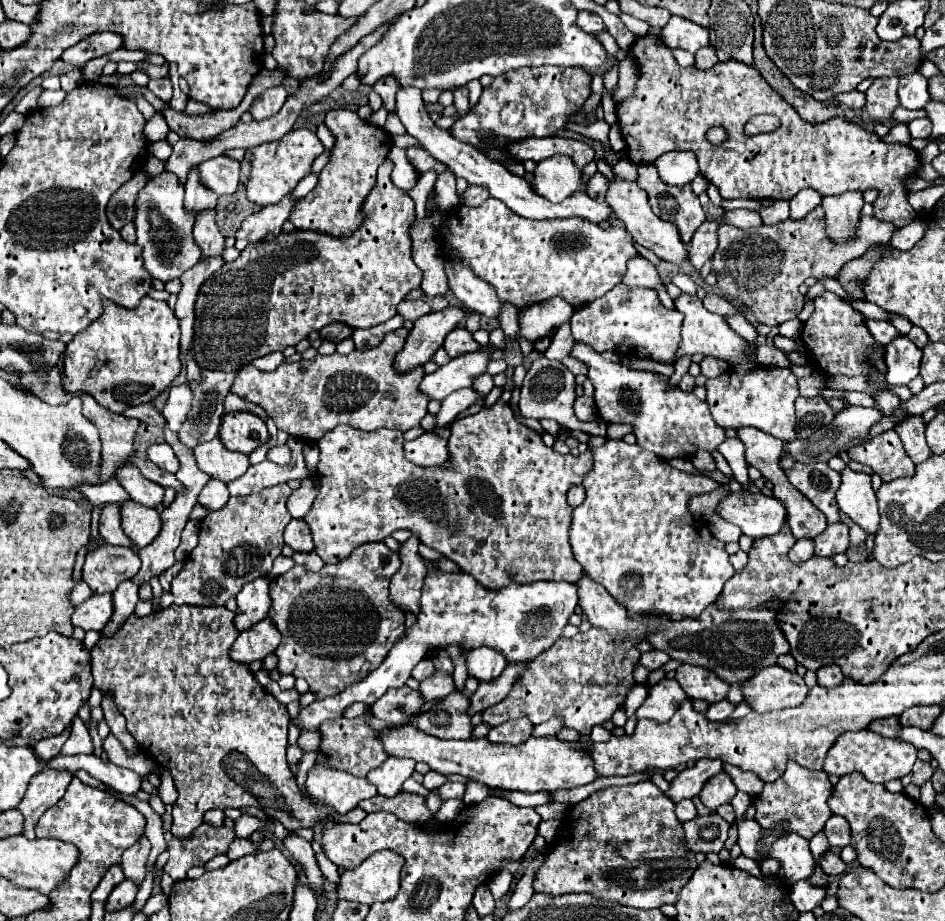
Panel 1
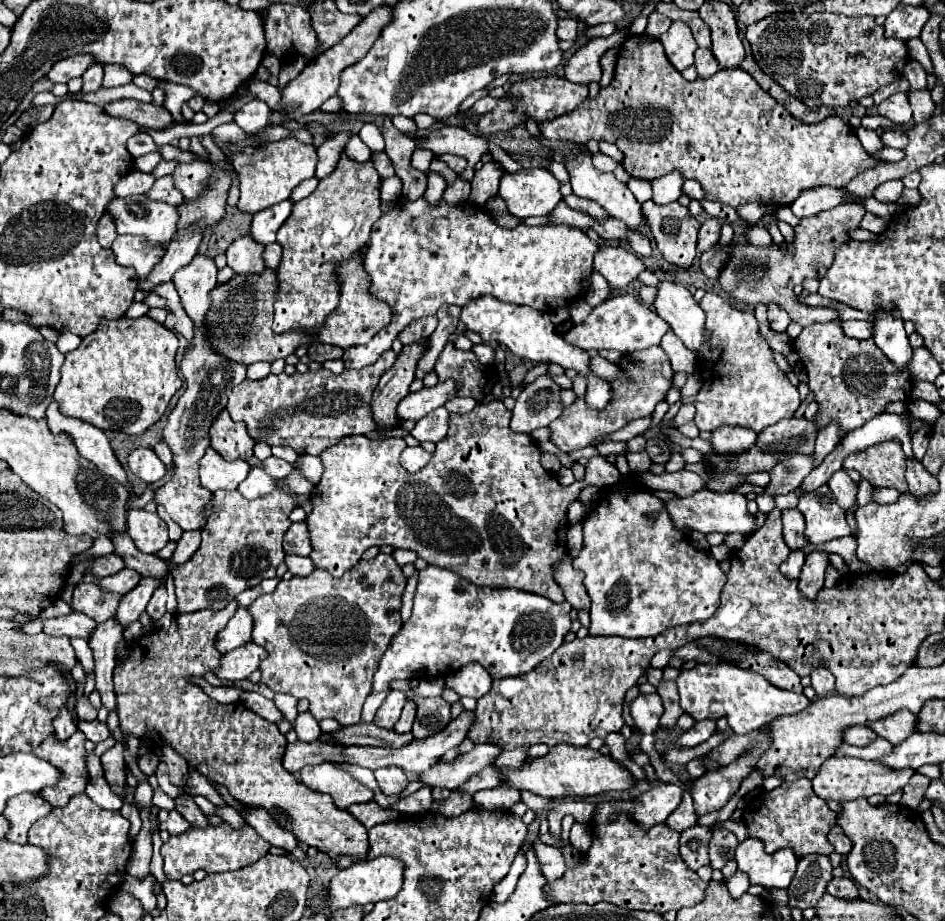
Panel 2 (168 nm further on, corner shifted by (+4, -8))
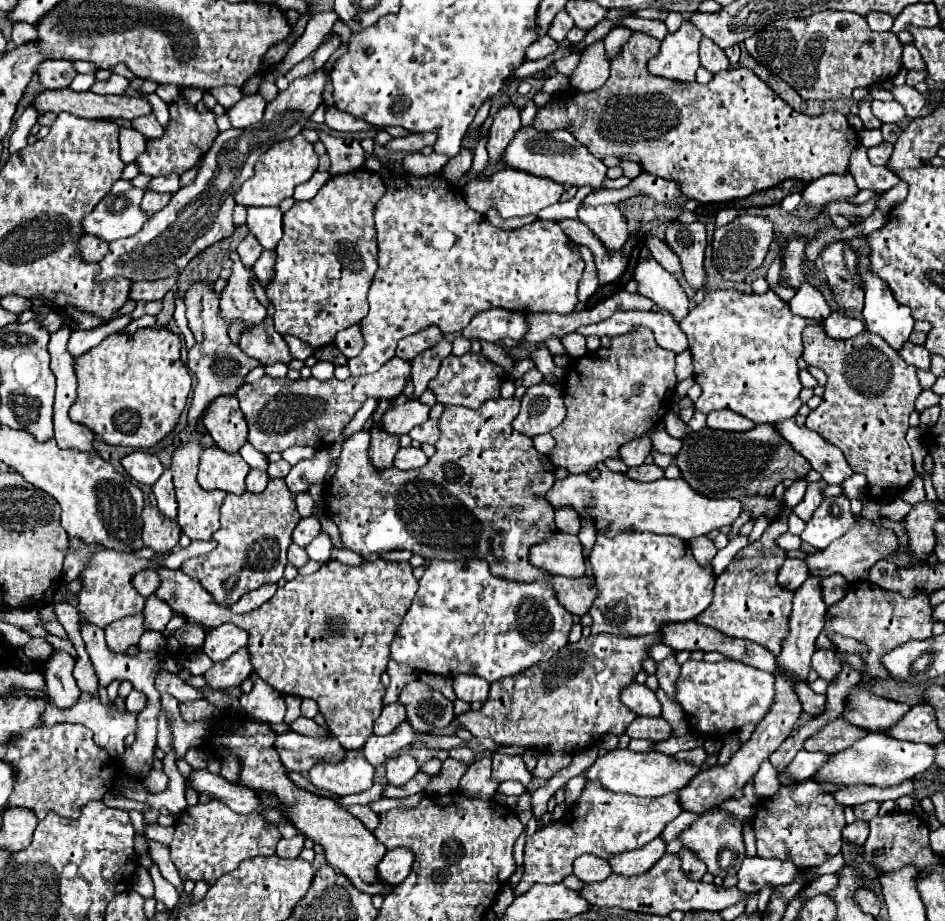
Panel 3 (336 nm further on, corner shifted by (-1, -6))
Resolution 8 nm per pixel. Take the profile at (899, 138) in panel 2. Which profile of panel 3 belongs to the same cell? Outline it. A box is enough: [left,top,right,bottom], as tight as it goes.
[858,130,882,148]

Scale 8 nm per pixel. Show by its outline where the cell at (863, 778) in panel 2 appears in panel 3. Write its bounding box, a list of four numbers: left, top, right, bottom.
[832,782,914,806]

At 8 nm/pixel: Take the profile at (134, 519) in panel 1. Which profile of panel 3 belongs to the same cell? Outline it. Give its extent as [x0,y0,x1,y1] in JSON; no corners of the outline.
[142,506,180,552]

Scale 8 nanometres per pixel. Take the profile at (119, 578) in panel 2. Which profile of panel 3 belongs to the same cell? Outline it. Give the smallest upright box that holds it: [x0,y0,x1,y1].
[132,570,160,598]

